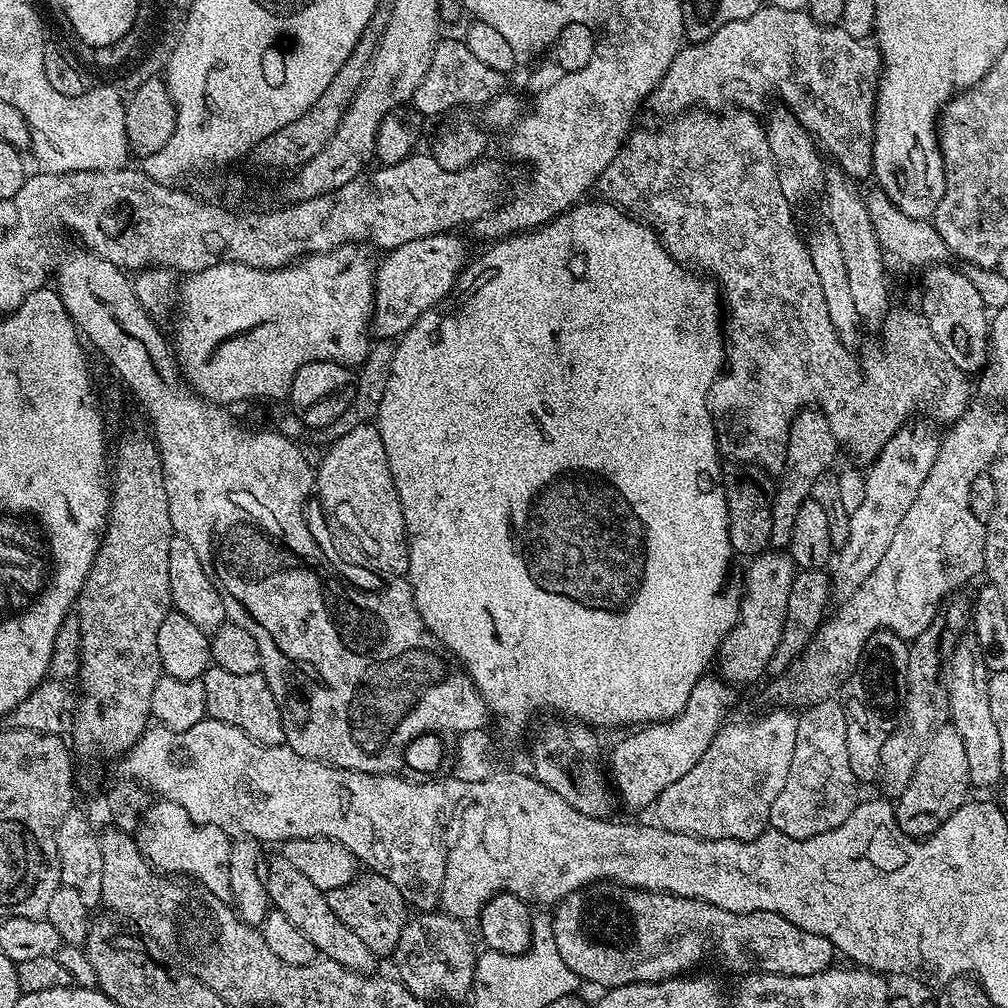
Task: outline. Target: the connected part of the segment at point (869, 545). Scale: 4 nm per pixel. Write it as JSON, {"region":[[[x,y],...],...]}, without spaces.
{"region":[[[909,422],[896,432],[890,442],[871,464],[867,465],[866,495],[862,506],[854,510],[848,517],[848,537],[846,542],[834,556],[830,568],[830,588],[837,601],[843,602],[870,578],[870,574],[882,562],[886,549],[890,546],[898,525],[902,523],[902,514],[910,510],[914,498],[918,498],[918,490],[922,490],[922,482],[926,482],[926,474],[930,474],[930,466],[934,466],[934,458],[938,458],[941,433],[931,428],[933,425]]]}

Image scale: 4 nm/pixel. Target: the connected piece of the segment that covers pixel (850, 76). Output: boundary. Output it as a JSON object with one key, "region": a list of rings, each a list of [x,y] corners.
{"region":[[[762,6],[754,14],[750,14],[750,18],[742,18],[738,22],[726,22],[726,26],[722,26],[722,30],[718,30],[710,38],[706,38],[701,44],[689,43],[683,47],[674,60],[671,62],[669,69],[666,70],[665,76],[658,82],[655,90],[650,97],[650,105],[660,116],[668,116],[672,118],[679,117],[681,114],[687,113],[689,110],[695,109],[697,106],[703,105],[708,110],[724,110],[729,106],[736,105],[744,110],[756,110],[756,107],[763,102],[768,96],[768,88],[772,92],[777,92],[781,96],[783,103],[796,113],[798,122],[808,131],[808,135],[825,153],[826,151],[832,155],[831,163],[837,168],[841,168],[847,176],[853,180],[863,181],[863,176],[871,177],[874,169],[872,167],[872,135],[876,129],[876,87],[880,85],[882,79],[882,65],[880,62],[880,50],[875,43],[868,40],[859,40],[858,38],[850,38],[850,34],[846,34],[846,30],[839,26],[831,24],[819,24],[814,22],[814,18],[808,15],[804,10],[782,10],[781,8],[773,8],[771,6]]]}

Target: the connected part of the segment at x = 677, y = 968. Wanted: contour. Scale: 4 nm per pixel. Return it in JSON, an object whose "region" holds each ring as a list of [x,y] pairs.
{"region":[[[611,882],[589,884],[579,892],[571,892],[555,905],[554,912],[552,933],[562,962],[566,962],[581,981],[601,984],[604,990],[627,984],[657,984],[660,980],[683,977],[715,952],[724,956],[724,964],[730,971],[739,974],[748,974],[755,969],[756,972],[783,976],[805,976],[824,972],[834,964],[834,949],[828,939],[822,934],[810,934],[810,930],[802,930],[794,926],[794,922],[786,922],[782,914],[727,912],[701,900],[671,896],[668,892],[645,892]]]}

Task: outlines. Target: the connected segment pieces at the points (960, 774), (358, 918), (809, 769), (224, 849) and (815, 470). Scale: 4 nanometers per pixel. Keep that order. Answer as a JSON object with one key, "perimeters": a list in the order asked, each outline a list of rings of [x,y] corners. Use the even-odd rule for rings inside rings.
{"perimeters":[[[[951,726],[939,728],[937,732],[933,732],[930,743],[924,747],[922,758],[910,778],[910,786],[906,786],[904,793],[895,801],[898,826],[908,836],[917,838],[931,836],[938,830],[938,826],[942,826],[942,822],[946,822],[946,818],[950,818],[950,814],[954,814],[954,810],[965,804],[970,796],[968,791],[970,791],[970,766],[966,766],[966,749],[962,746],[962,738]]],[[[368,870],[357,874],[346,886],[338,886],[326,895],[330,910],[334,910],[334,914],[338,914],[338,918],[342,918],[342,922],[346,922],[346,926],[350,926],[350,930],[354,930],[354,934],[358,934],[358,938],[362,938],[362,942],[366,942],[366,946],[370,946],[370,950],[378,958],[393,955],[403,928],[410,919],[409,905],[394,882]]],[[[835,699],[823,700],[805,712],[808,713],[799,717],[794,759],[790,762],[790,774],[786,774],[786,786],[782,786],[778,798],[774,798],[768,819],[775,831],[790,834],[790,838],[795,840],[814,838],[814,834],[826,834],[826,830],[842,826],[858,803],[858,782],[854,778],[854,770],[850,770],[850,754],[846,754],[843,703]]],[[[161,799],[156,803],[144,813],[144,819],[134,836],[145,860],[157,873],[191,878],[219,900],[227,901],[232,894],[228,873],[229,836],[218,830],[218,826],[194,823],[190,814],[186,814],[186,810],[174,802]]],[[[807,407],[800,411],[794,418],[794,422],[790,426],[790,434],[786,442],[786,462],[784,468],[778,474],[780,480],[776,484],[776,492],[771,497],[772,501],[772,543],[771,547],[776,550],[787,549],[790,542],[790,534],[794,534],[794,521],[798,518],[798,509],[802,507],[802,502],[810,499],[814,490],[814,482],[818,482],[818,478],[829,475],[832,463],[836,460],[836,452],[838,453],[838,445],[834,438],[834,430],[830,430],[830,422],[826,422],[826,418],[821,414],[818,408]]]]}

